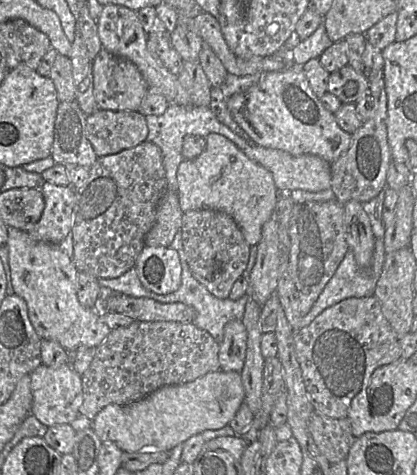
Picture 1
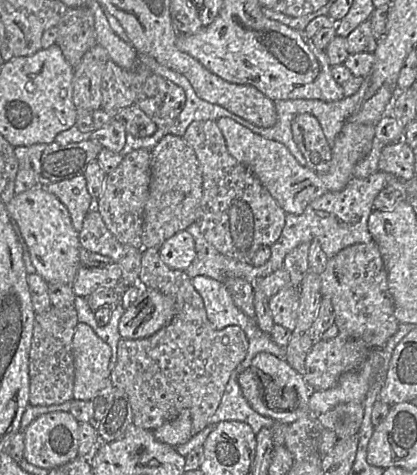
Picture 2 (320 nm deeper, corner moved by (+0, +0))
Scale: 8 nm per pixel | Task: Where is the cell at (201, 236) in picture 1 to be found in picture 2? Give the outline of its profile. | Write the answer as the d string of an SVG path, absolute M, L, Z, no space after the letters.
M195 121L182 138L193 148L202 172L203 195L196 220L201 233L220 254L251 264L258 249L272 246L281 236L286 212L258 178L230 155L216 121Z

